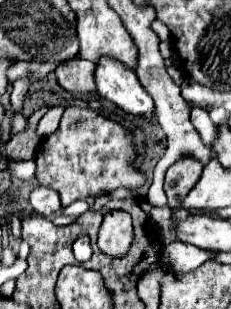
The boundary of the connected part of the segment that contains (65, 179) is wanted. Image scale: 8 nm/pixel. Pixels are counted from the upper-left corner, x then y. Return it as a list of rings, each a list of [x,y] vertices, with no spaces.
[[[66,106],[60,126],[54,134],[42,138],[36,152],[36,180],[40,186],[52,188],[62,198],[62,208],[76,200],[86,200],[90,208],[98,192],[114,192],[116,188],[140,188],[146,174],[134,166],[136,146],[128,128],[112,122],[88,108]]]

